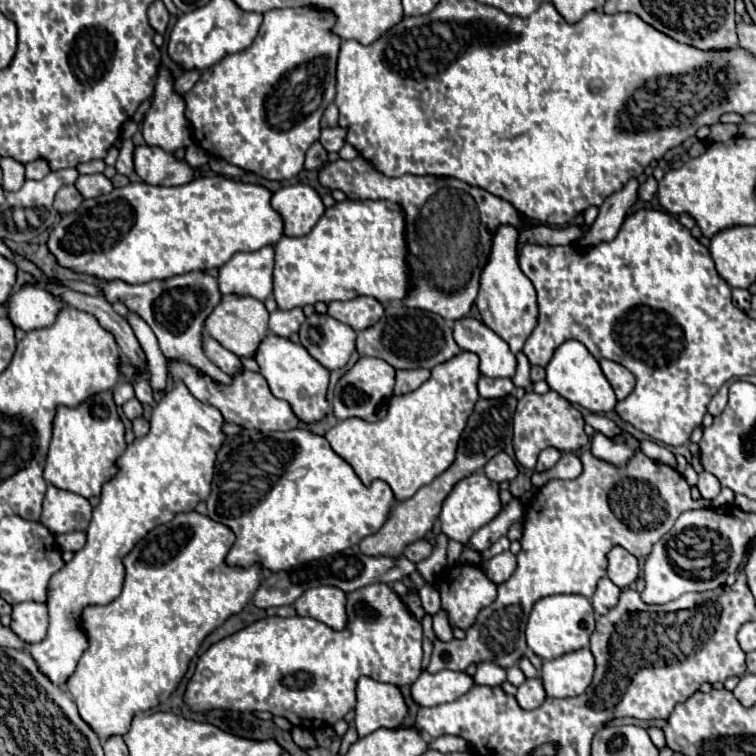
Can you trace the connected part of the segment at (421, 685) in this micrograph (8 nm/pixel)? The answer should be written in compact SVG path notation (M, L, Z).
M423 671L419 679L411 685L413 699L423 707L435 707L441 703L451 703L465 695L473 687L473 677L465 671Z

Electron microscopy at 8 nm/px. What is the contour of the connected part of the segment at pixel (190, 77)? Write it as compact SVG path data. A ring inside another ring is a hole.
M197 69L185 71L185 73L175 81L175 89L177 89L181 95L185 95L185 93L191 91L191 87L197 83L199 77L201 77L201 71L197 71Z

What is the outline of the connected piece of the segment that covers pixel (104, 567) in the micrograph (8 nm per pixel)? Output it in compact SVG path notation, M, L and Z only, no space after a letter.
M173 383L163 399L155 405L151 413L151 429L145 437L135 439L131 445L127 445L125 453L117 461L119 473L115 479L105 483L101 493L101 503L93 509L93 519L87 527L87 545L75 553L73 561L67 563L53 579L49 581L49 631L47 637L41 643L35 643L29 647L33 659L37 661L41 673L45 673L53 683L65 685L67 677L75 671L79 657L87 649L87 637L79 629L79 613L85 605L105 605L113 601L121 593L125 569L121 559L135 547L139 539L143 539L153 527L161 523L169 523L175 515L193 511L197 503L205 501L211 491L211 477L213 467L217 459L217 451L225 443L225 431L223 431L225 419L221 419L221 411L217 407L209 407L193 395L189 395L189 389L185 383Z

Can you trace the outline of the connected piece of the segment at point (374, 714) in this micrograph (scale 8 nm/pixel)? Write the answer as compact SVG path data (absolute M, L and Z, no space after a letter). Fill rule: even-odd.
M361 677L357 681L355 713L355 727L359 737L365 737L377 729L397 729L407 717L409 709L397 685Z

